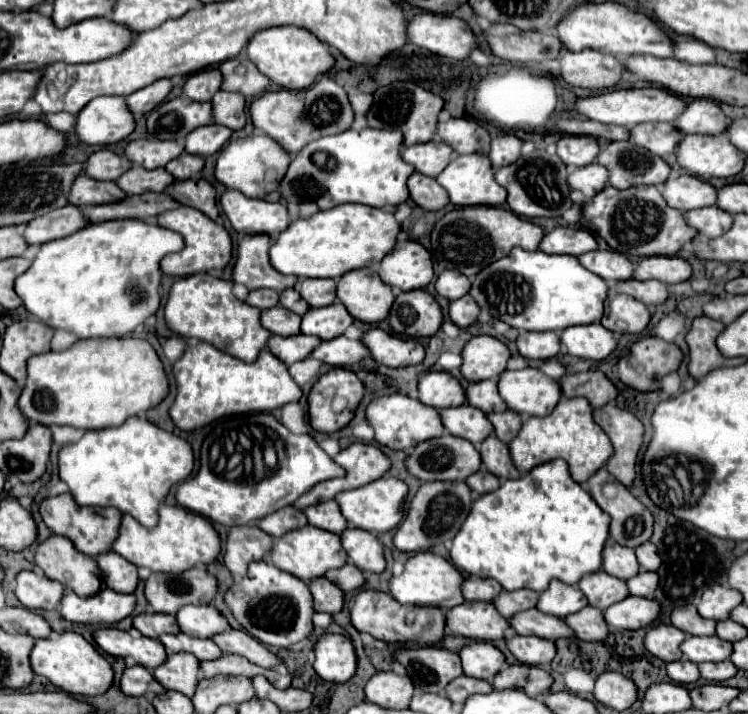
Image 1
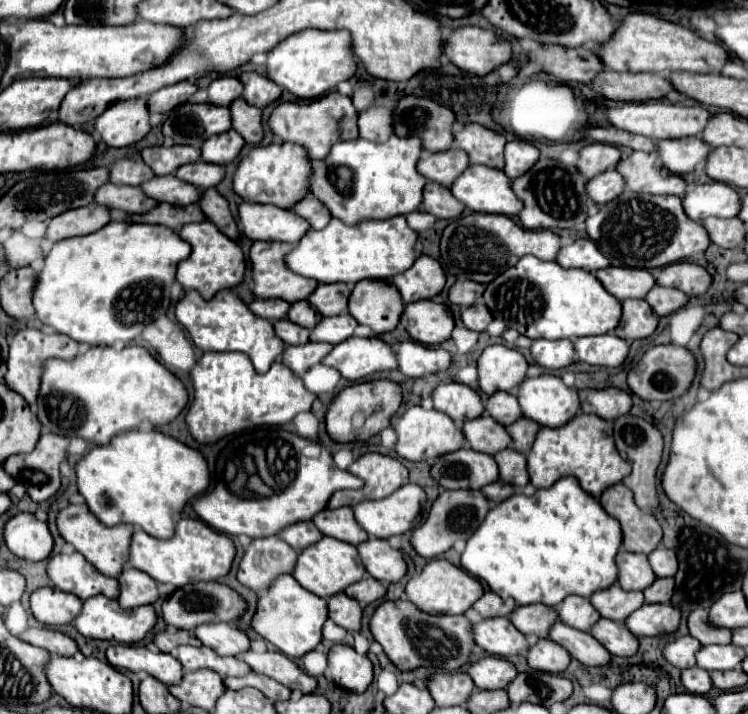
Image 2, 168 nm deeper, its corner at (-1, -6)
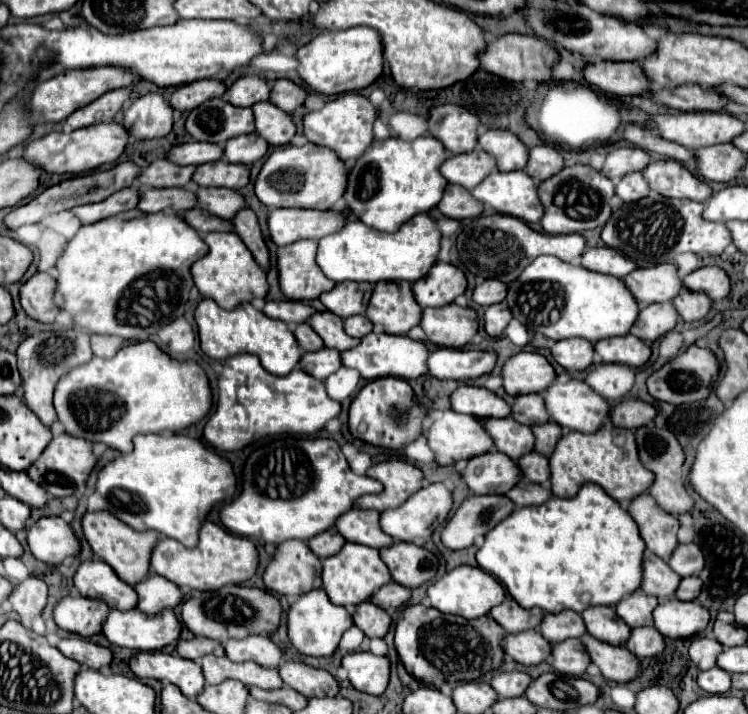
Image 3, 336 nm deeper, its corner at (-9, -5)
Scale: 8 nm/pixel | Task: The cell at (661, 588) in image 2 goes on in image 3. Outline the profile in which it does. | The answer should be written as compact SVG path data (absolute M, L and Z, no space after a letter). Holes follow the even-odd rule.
M689 576L689 578L681 580L679 590L677 590L675 596L679 600L695 600L697 594L701 594L701 588L703 588L703 580L697 578L697 576Z

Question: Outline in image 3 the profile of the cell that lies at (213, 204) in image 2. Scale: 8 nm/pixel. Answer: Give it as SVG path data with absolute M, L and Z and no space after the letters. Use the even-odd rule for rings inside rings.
M251 208L241 210L235 216L233 224L235 224L235 232L245 242L245 246L251 250L253 258L267 270L269 268L269 250L267 250L267 244L263 240L263 232L261 232L261 226L257 222L255 212Z

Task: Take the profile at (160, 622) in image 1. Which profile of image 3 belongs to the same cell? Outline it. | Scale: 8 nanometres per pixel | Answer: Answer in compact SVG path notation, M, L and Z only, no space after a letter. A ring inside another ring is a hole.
M193 638L187 642L179 642L177 644L177 654L187 658L187 660L199 660L207 654L215 654L215 656L225 656L223 644L209 640L209 638Z

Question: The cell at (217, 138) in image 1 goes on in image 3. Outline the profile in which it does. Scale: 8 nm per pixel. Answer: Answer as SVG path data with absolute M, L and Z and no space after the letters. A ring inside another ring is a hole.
M253 132L253 134L243 134L237 138L231 138L225 144L225 158L235 164L251 166L253 162L261 160L267 154L267 150L269 150L269 144L263 142L263 138Z

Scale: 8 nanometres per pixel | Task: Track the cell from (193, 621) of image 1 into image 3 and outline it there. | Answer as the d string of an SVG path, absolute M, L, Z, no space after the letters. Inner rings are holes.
M249 636L245 640L227 640L225 652L233 662L255 662L265 668L279 668L283 662L281 648L267 636Z

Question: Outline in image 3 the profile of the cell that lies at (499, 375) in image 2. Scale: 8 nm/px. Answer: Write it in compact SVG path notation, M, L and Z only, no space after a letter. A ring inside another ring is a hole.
M519 352L503 366L503 386L511 396L545 392L553 380L555 368L541 354Z

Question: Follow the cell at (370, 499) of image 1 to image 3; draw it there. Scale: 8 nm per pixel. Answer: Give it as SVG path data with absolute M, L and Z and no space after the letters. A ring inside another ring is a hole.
M429 484L423 490L419 490L417 494L413 494L399 508L391 508L387 512L381 512L381 528L385 534L393 536L395 540L413 542L415 538L431 538L433 530L447 520L451 508L453 508L451 488L445 484Z

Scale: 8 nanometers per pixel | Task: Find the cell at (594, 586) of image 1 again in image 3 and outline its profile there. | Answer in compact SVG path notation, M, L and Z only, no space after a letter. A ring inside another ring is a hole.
M635 592L627 598L623 598L623 602L619 602L615 610L631 628L639 628L639 626L651 626L653 624L655 606L657 606L655 596Z

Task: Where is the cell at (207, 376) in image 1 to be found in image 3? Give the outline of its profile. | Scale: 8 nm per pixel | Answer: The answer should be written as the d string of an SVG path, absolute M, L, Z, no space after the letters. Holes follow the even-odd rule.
M239 354L223 364L223 374L219 376L219 404L215 414L211 414L209 422L205 424L205 440L213 444L217 450L223 452L233 452L241 450L247 444L251 444L257 438L263 436L273 436L273 434L317 434L325 428L325 424L333 418L337 418L341 412L341 404L333 398L329 398L325 384L319 382L317 378L311 378L303 370L293 370L287 376L273 376L269 374L257 356L253 354Z

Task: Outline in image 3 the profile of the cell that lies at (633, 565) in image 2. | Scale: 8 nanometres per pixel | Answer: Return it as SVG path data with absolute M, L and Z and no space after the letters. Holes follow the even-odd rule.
M651 550L645 552L643 558L643 586L641 590L649 596L657 598L673 598L677 592L677 586L681 582L681 576L675 574L665 560L651 554Z

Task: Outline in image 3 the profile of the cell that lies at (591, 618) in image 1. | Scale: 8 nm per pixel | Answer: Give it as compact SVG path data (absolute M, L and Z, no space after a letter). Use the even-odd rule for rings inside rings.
M635 628L631 630L631 638L627 640L625 648L637 658L651 658L665 650L665 638L657 628Z

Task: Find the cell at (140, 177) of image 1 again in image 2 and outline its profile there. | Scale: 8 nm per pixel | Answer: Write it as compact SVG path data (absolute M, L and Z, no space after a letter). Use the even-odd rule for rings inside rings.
M163 175L163 177L149 179L149 181L141 183L141 189L151 199L167 201L173 205L189 205L189 203L199 201L199 191L191 183L185 183L185 181L177 179L175 175Z

